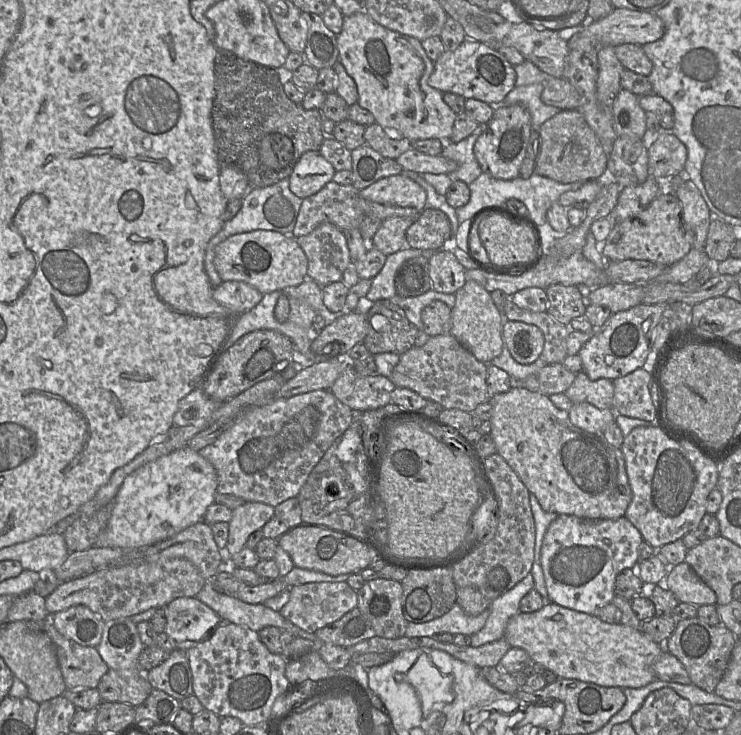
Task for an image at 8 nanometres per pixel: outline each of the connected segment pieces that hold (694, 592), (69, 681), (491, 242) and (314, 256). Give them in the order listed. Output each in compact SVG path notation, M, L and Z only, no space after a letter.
M685 561L668 568L664 585L673 592L679 602L696 606L716 605L717 596Z
M49 619L39 624L55 645L58 664L63 676L66 690L79 688L96 688L101 677L109 670L95 647L80 645L61 635Z
M491 215L482 219L478 227L480 240L493 265L521 266L534 258L537 244L529 227L512 223L500 215Z
M322 223L309 234L296 238L308 260L307 276L320 286L342 281L347 267L353 263L345 233L332 223Z

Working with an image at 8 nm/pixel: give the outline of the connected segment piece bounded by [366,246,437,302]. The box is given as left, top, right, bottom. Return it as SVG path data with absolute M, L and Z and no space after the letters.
M405 246L403 249L387 256L381 271L372 279L371 288L366 298L372 302L390 299L397 295L395 278L399 268L408 259L424 256L430 258L437 250L421 250Z

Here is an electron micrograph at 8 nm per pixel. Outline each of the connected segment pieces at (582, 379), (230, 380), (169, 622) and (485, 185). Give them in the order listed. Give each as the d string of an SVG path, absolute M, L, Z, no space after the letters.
M582 370L564 393L572 403L587 402L599 409L612 409L613 380L601 378L593 381Z
M260 329L249 332L219 354L204 381L203 390L214 401L224 403L256 383L281 374L294 361L293 353L292 340L278 331Z
M179 597L164 607L165 634L174 642L204 641L221 618L196 597Z
M482 172L480 176L469 184L470 199L466 205L457 208L459 225L465 220L469 221L481 210L489 207L504 207L509 199L521 201L528 210L530 218L538 225L548 230L547 211L551 205L558 202L561 194L567 191L579 189L585 182L560 183L550 178L536 174L528 179L517 177L511 180L501 180Z

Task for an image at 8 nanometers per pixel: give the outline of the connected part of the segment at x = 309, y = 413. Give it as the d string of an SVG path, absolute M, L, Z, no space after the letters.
M314 390L278 399L264 406L245 409L240 419L198 453L208 460L217 472L218 494L232 494L243 498L245 502L262 502L275 507L289 498L297 497L312 469L355 419L357 415L330 390Z

